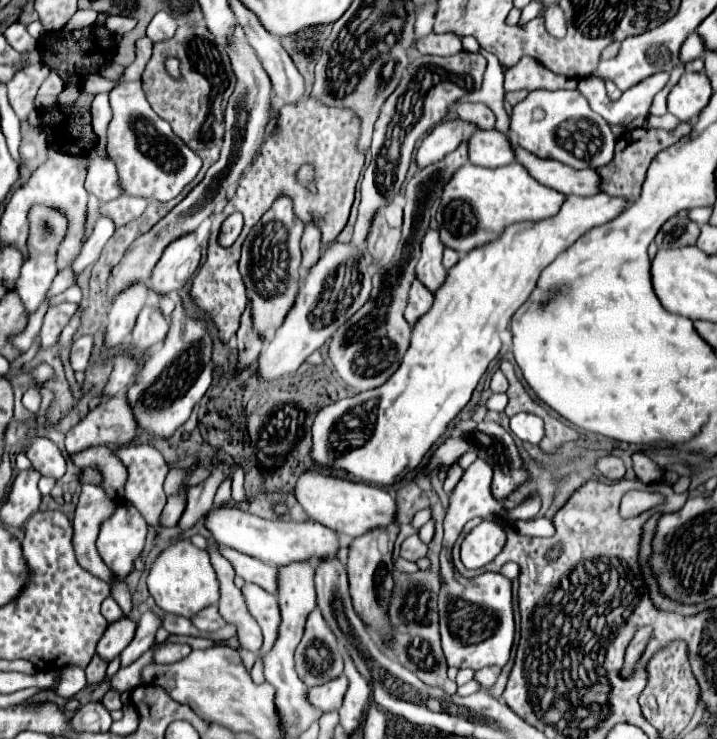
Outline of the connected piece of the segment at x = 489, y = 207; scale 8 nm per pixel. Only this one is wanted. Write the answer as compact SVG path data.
M468 162L456 170L444 186L442 202L436 210L440 240L444 246L466 254L468 250L474 250L474 246L482 246L482 242L498 238L502 228L512 222L542 220L558 214L564 198L564 194L534 180L518 162L494 170Z

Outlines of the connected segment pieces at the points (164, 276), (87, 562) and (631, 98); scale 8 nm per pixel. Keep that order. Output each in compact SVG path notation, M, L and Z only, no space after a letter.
M188 232L164 250L162 258L152 270L152 278L148 288L154 294L172 294L178 292L196 272L200 264L200 244L196 242L196 234Z
M83 485L74 516L74 550L78 564L94 576L110 582L112 572L100 562L100 554L94 554L94 538L98 526L114 512L116 500L108 498L100 486Z
M668 72L652 74L650 78L644 78L640 84L626 90L616 102L612 102L606 96L604 84L596 78L588 78L588 80L582 78L578 82L578 90L586 96L586 100L590 102L590 108L598 112L608 124L618 124L626 128L634 118L648 116L652 98L666 86L668 76L670 76Z

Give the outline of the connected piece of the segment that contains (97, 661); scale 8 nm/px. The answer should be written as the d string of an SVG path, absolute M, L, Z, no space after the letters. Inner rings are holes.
M94 654L90 666L86 668L86 678L88 678L88 684L98 684L104 680L106 676L106 668L108 668L108 662L102 660L98 654Z

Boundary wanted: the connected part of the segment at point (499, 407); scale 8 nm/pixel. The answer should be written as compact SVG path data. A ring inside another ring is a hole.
M492 394L486 402L482 402L488 410L492 410L492 412L502 412L504 408L506 408L506 404L508 404L508 396L506 394Z

